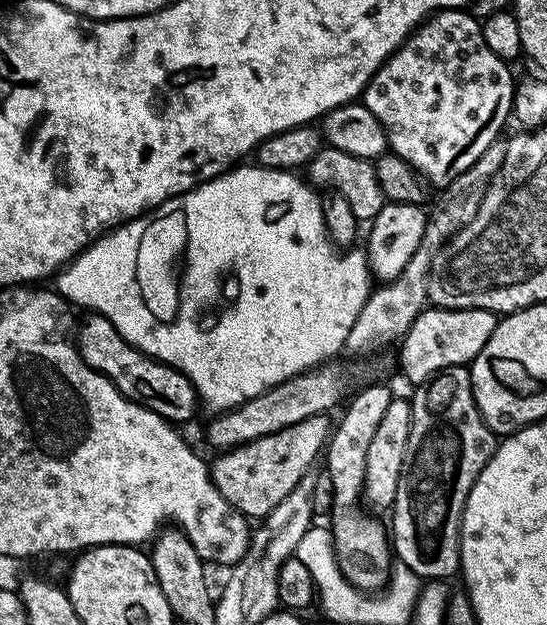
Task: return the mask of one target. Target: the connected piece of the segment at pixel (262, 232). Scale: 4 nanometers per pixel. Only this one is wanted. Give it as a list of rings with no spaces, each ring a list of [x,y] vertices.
[[[238,165],[222,175],[215,175],[207,183],[200,183],[191,191],[165,199],[149,213],[143,213],[99,235],[56,275],[56,290],[67,304],[74,306],[75,303],[78,307],[87,307],[87,312],[103,315],[143,355],[167,363],[169,367],[184,373],[195,387],[201,406],[211,407],[214,413],[235,410],[244,400],[288,381],[293,375],[331,362],[337,356],[334,354],[345,348],[349,330],[372,290],[372,276],[365,250],[346,249],[340,254],[326,231],[319,192],[309,182],[301,183],[293,170],[277,171],[261,165],[246,166]]]

